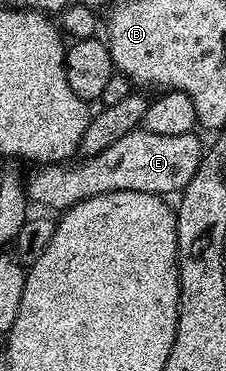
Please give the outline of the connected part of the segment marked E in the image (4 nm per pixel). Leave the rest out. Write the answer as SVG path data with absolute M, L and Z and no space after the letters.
M144 128L132 130L131 133L122 135L118 143L110 143L106 151L102 151L93 157L84 157L75 163L40 163L35 166L32 174L27 174L26 188L28 190L29 202L45 205L48 209L63 211L71 205L82 203L99 193L110 191L142 191L143 193L154 193L157 195L179 194L180 190L194 179L194 175L200 169L202 156L200 157L200 141L195 132L186 135L154 135Z

